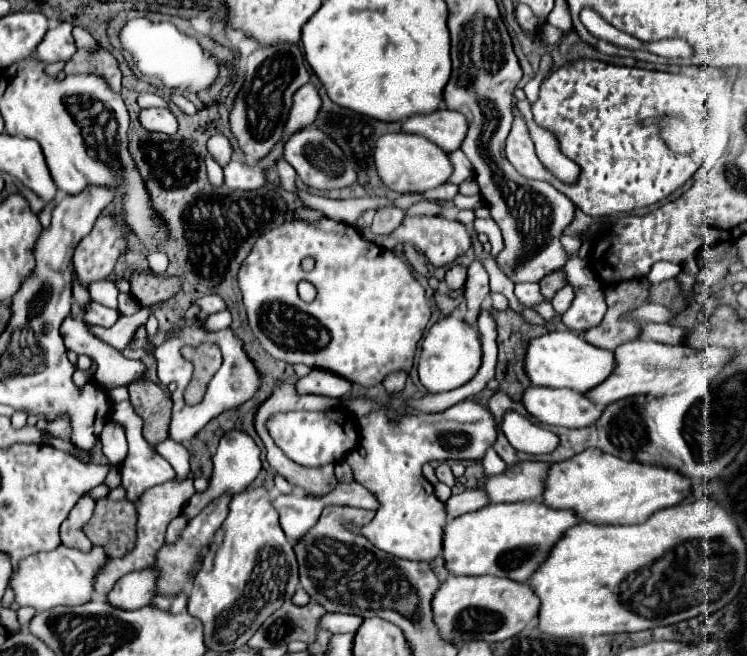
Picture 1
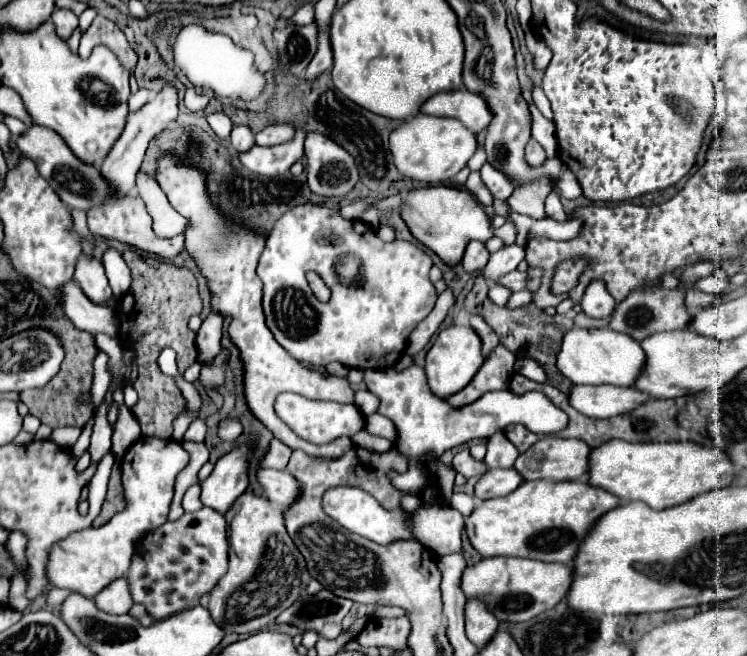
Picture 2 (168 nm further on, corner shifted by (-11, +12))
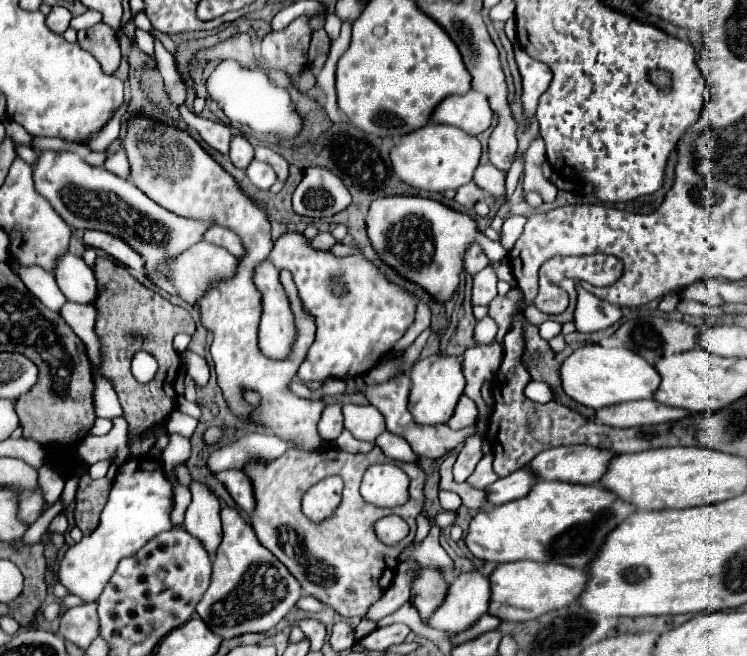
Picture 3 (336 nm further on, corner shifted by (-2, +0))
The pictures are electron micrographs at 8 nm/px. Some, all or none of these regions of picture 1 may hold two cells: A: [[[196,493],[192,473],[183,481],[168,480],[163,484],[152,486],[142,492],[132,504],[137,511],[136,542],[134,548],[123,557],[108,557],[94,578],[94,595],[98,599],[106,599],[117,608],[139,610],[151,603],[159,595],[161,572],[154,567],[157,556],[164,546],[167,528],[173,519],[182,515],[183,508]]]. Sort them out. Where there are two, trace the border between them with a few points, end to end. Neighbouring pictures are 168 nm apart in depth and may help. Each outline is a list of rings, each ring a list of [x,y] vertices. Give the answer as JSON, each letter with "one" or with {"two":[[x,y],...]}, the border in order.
{"A":{"two":[[153,567],[142,567],[129,571],[112,586],[106,594],[106,598]]}}

